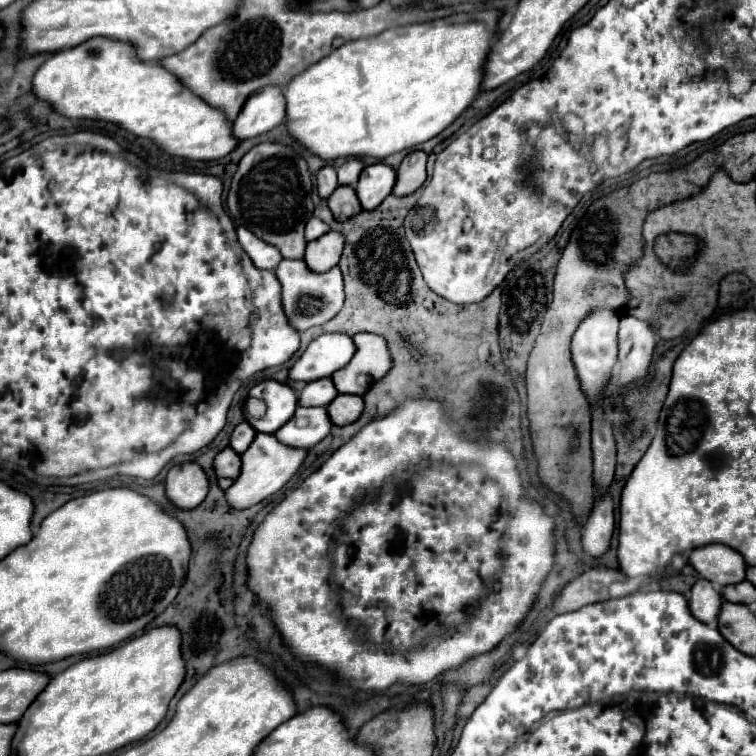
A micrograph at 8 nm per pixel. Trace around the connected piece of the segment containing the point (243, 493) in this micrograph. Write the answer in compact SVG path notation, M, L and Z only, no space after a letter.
M264 432L256 434L250 448L242 454L242 472L240 472L238 480L226 490L228 504L242 510L242 508L250 508L250 506L262 502L264 498L276 494L300 470L306 456L308 456L308 450L288 448L282 442L278 442L278 438L274 438L274 434L264 434Z

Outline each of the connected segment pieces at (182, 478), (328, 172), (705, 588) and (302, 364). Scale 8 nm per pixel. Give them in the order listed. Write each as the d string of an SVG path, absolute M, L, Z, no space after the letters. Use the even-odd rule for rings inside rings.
M198 462L176 464L166 476L166 494L180 508L196 508L208 490L208 476Z
M324 166L322 170L318 170L318 194L322 198L328 198L338 186L338 178L336 178L336 168L334 166Z
M700 578L694 588L692 588L692 596L690 596L690 610L692 614L706 624L716 622L718 618L718 610L722 608L724 598L722 594L704 578Z
M322 334L310 342L300 360L292 366L290 378L312 382L332 376L354 356L354 342L346 334Z

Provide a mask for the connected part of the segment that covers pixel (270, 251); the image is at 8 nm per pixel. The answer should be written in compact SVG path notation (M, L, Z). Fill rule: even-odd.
M244 226L238 228L238 242L242 244L246 254L252 258L254 266L258 266L258 268L274 270L278 266L278 262L282 260L282 254L278 254L276 246L270 246L266 242L262 242L250 230L246 230Z

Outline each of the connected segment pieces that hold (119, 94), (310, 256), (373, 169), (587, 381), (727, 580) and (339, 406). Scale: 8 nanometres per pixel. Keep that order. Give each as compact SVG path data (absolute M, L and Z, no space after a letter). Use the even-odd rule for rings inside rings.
M96 36L74 48L54 54L40 68L34 76L36 96L50 102L54 110L68 118L116 122L136 136L150 138L168 154L190 160L218 160L230 154L240 144L238 138L234 138L232 122L226 122L222 110L214 110L214 106L206 106L202 98L190 94L190 90L186 90L186 86L182 86L182 82L178 82L178 78L174 78L170 70L162 70L160 62L142 62L140 58L136 58L136 46L132 42Z
M330 230L324 236L320 236L318 240L308 242L304 260L310 266L310 270L326 272L326 270L334 268L342 256L344 242L346 242L346 238L342 234L338 234L336 230Z
M372 164L366 166L360 174L360 182L356 186L358 200L364 210L374 210L382 204L382 200L392 194L396 184L396 170L388 164Z
M610 308L596 310L578 326L578 330L576 330L574 338L572 338L572 360L574 360L574 366L578 370L578 378L582 382L582 388L588 394L592 406L596 404L596 396L606 386L606 382L608 382L608 378L612 374L612 368L616 364L618 320L620 318L618 318L616 310L610 310Z
M710 544L690 554L692 566L716 588L734 586L746 580L746 562L742 554L722 544Z
M338 394L330 404L328 404L328 414L330 414L330 420L336 424L336 426L346 426L346 424L352 424L360 418L364 410L364 402L362 402L362 396L346 396L346 394Z

